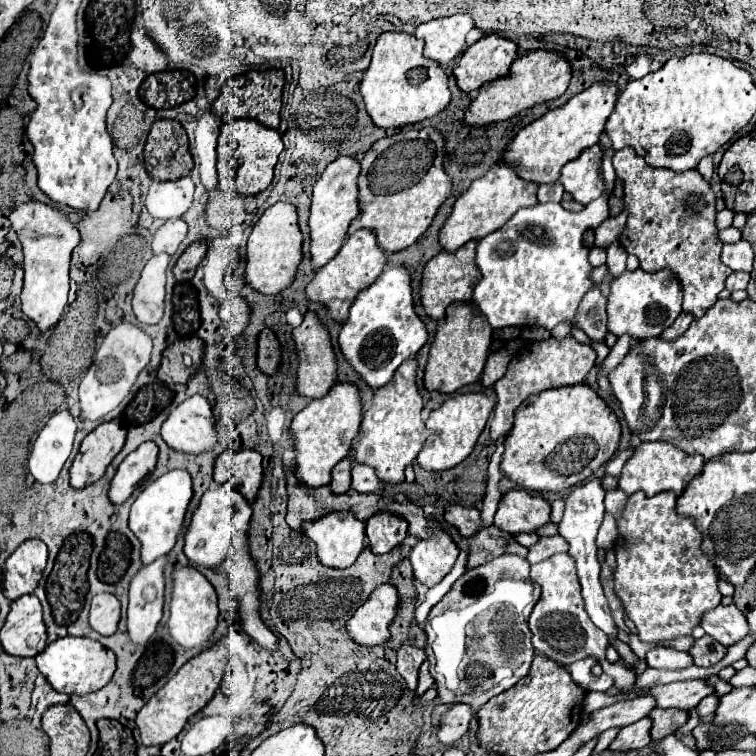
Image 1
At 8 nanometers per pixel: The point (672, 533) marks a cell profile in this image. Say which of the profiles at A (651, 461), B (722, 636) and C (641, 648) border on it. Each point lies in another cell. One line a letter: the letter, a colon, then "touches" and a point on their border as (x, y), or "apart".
A: touches (655, 494)
B: touches (706, 611)
C: touches (643, 640)

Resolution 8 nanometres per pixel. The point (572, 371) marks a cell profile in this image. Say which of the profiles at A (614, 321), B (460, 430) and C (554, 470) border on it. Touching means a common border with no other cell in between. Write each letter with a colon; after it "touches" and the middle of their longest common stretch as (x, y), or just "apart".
A: apart
B: touches (492, 410)
C: touches (538, 393)

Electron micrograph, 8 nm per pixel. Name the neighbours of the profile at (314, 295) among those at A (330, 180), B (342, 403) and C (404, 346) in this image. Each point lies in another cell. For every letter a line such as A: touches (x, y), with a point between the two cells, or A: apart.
A: touches (333, 256)
B: apart
C: touches (359, 291)

